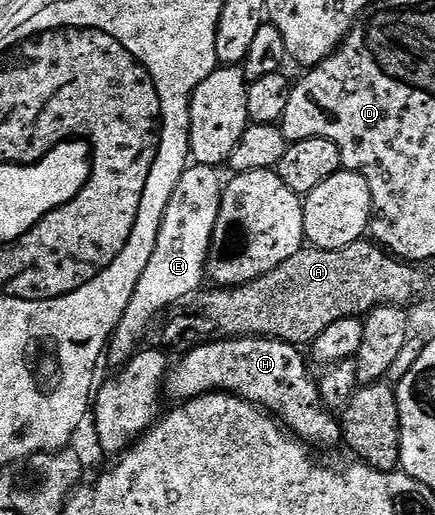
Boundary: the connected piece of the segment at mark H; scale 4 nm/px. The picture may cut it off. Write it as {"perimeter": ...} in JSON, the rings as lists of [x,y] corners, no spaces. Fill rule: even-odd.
{"perimeter":[[[249,336],[249,337],[227,337],[227,338],[214,338],[209,340],[205,344],[197,344],[192,349],[189,349],[186,353],[183,353],[182,360],[167,374],[165,375],[162,392],[163,395],[168,399],[172,400],[171,403],[184,403],[187,400],[193,400],[195,397],[204,396],[208,392],[231,392],[233,395],[238,395],[243,397],[244,400],[248,400],[252,403],[258,403],[261,407],[264,407],[267,411],[278,415],[281,418],[284,426],[288,430],[294,433],[299,439],[305,442],[311,442],[313,445],[316,444],[340,444],[342,440],[342,424],[339,419],[336,420],[331,411],[324,407],[321,403],[321,394],[319,389],[319,383],[316,380],[310,378],[310,372],[308,370],[308,364],[306,362],[305,356],[301,353],[303,352],[297,345],[285,342],[285,340],[275,340],[272,337],[260,337],[260,336]]]}

